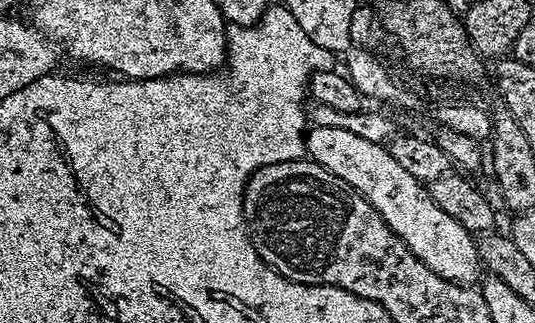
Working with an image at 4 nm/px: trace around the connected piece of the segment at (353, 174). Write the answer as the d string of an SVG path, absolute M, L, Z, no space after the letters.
M314 125L308 131L308 155L315 163L324 165L332 173L336 173L338 177L358 188L358 191L381 212L384 221L434 271L455 281L474 281L474 278L476 278L475 280L479 278L480 254L475 236L460 221L456 221L456 217L446 213L437 201L431 197L429 190L424 186L423 180L417 179L412 173L408 173L408 169L404 169L404 165L400 165L400 161L396 161L396 157L392 157L383 144L368 141L348 129Z

